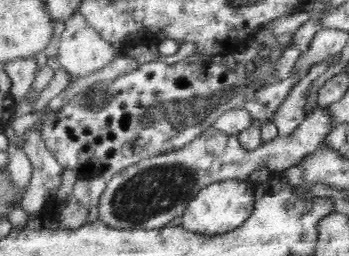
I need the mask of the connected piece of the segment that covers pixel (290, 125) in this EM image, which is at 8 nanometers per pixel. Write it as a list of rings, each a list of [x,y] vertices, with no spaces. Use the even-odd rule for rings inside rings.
[[[327,62],[318,63],[309,70],[294,89],[289,91],[286,99],[278,106],[272,121],[277,125],[280,136],[288,136],[302,123],[307,116],[304,106],[307,103],[308,89],[320,75],[325,75],[330,69]]]

